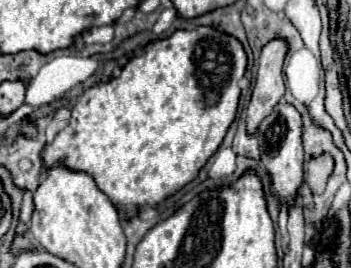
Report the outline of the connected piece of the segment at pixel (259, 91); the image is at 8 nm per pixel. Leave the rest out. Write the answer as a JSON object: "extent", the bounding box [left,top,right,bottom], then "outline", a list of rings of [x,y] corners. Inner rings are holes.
{"extent":[246,37,288,133],"outline":[[[274,37],[262,47],[260,55],[260,67],[256,75],[256,85],[252,89],[252,99],[248,103],[246,111],[246,123],[248,133],[256,133],[260,121],[270,115],[274,105],[284,95],[284,77],[282,77],[282,65],[284,57],[288,53],[288,43],[282,37]]]}

